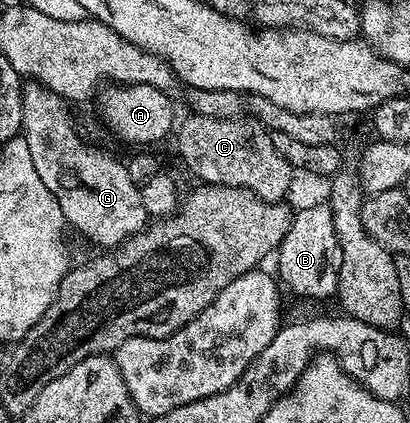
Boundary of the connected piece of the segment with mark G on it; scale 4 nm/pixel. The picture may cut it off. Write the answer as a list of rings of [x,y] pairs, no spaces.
[[[28,81],[23,84],[24,92],[22,93],[22,137],[26,141],[26,146],[30,148],[30,157],[34,161],[34,169],[38,173],[38,177],[42,177],[42,182],[46,184],[46,189],[50,189],[50,193],[54,193],[54,197],[58,201],[58,205],[64,214],[64,222],[69,228],[72,227],[76,231],[81,231],[86,238],[92,243],[97,243],[100,249],[115,249],[125,241],[132,238],[133,235],[139,235],[141,231],[149,226],[150,216],[146,205],[142,205],[142,197],[140,196],[140,188],[134,181],[130,181],[130,174],[127,172],[127,166],[123,162],[119,163],[114,156],[108,151],[103,151],[100,147],[91,147],[82,136],[76,132],[76,123],[72,120],[72,115],[68,112],[70,108],[69,100],[64,99],[58,93],[54,93],[50,89],[46,89],[43,84]]]

